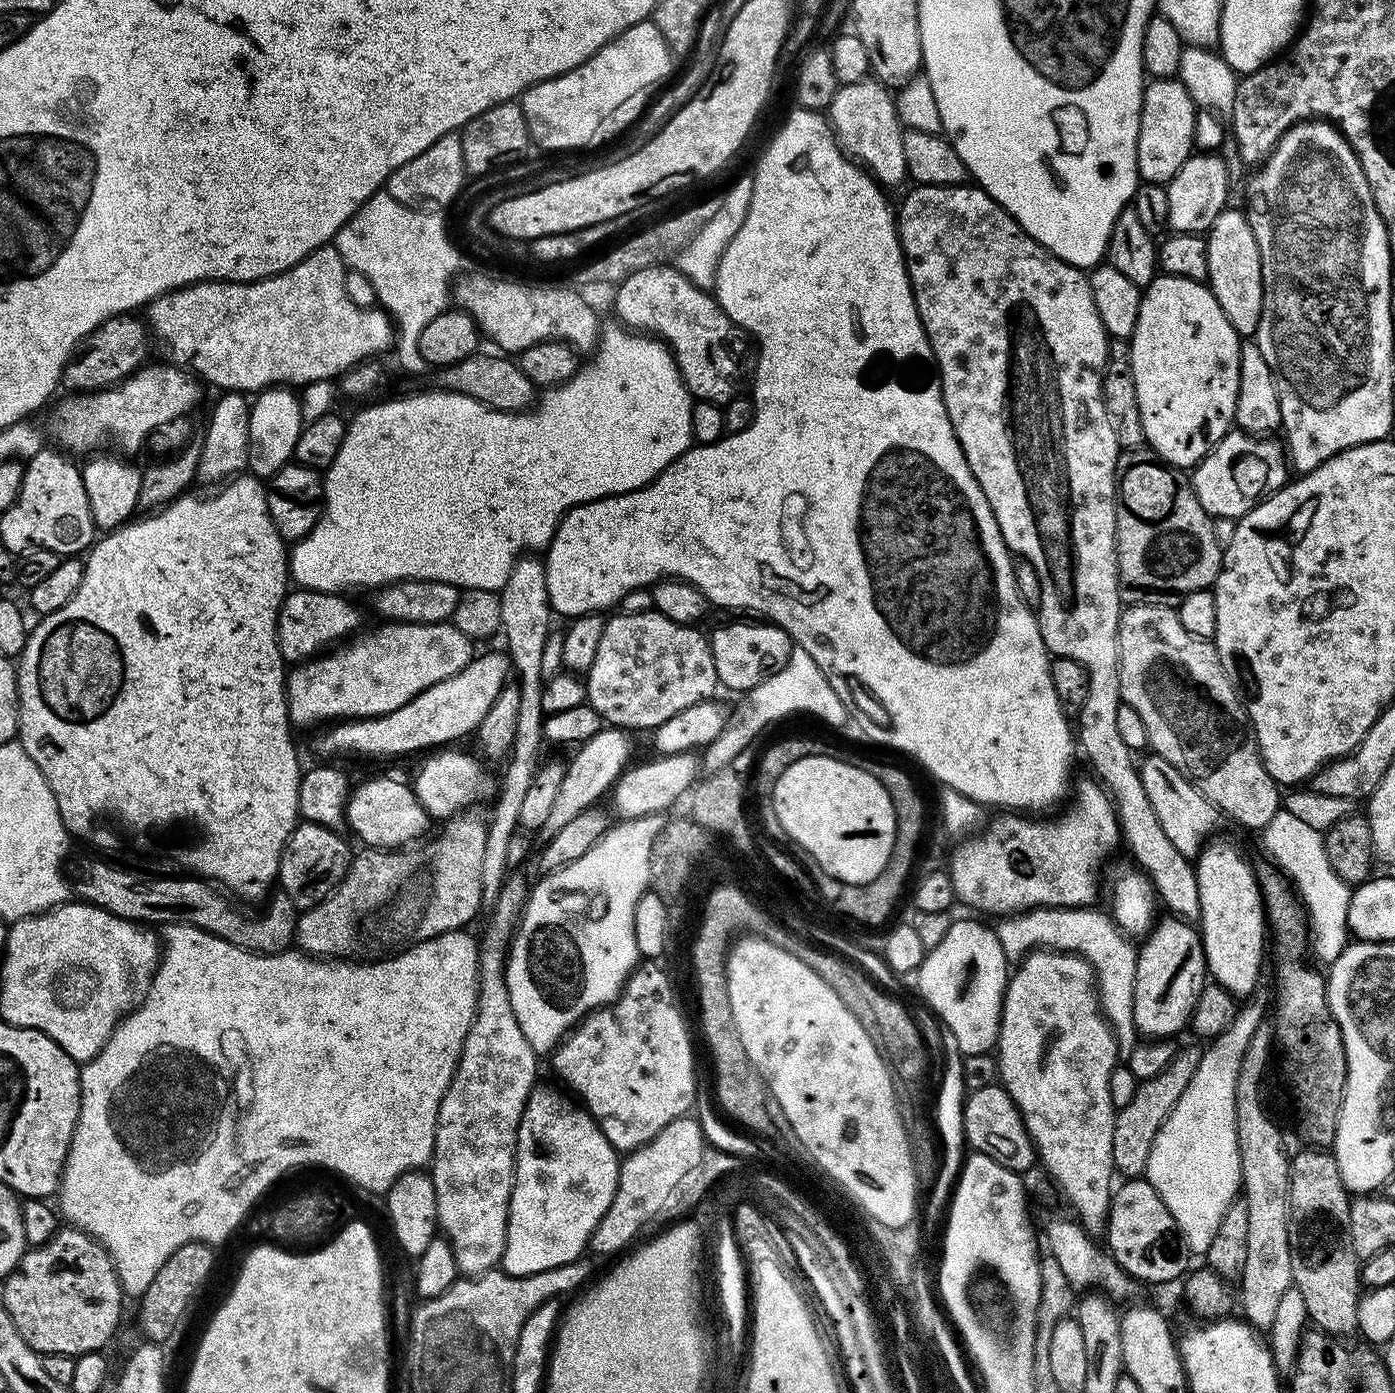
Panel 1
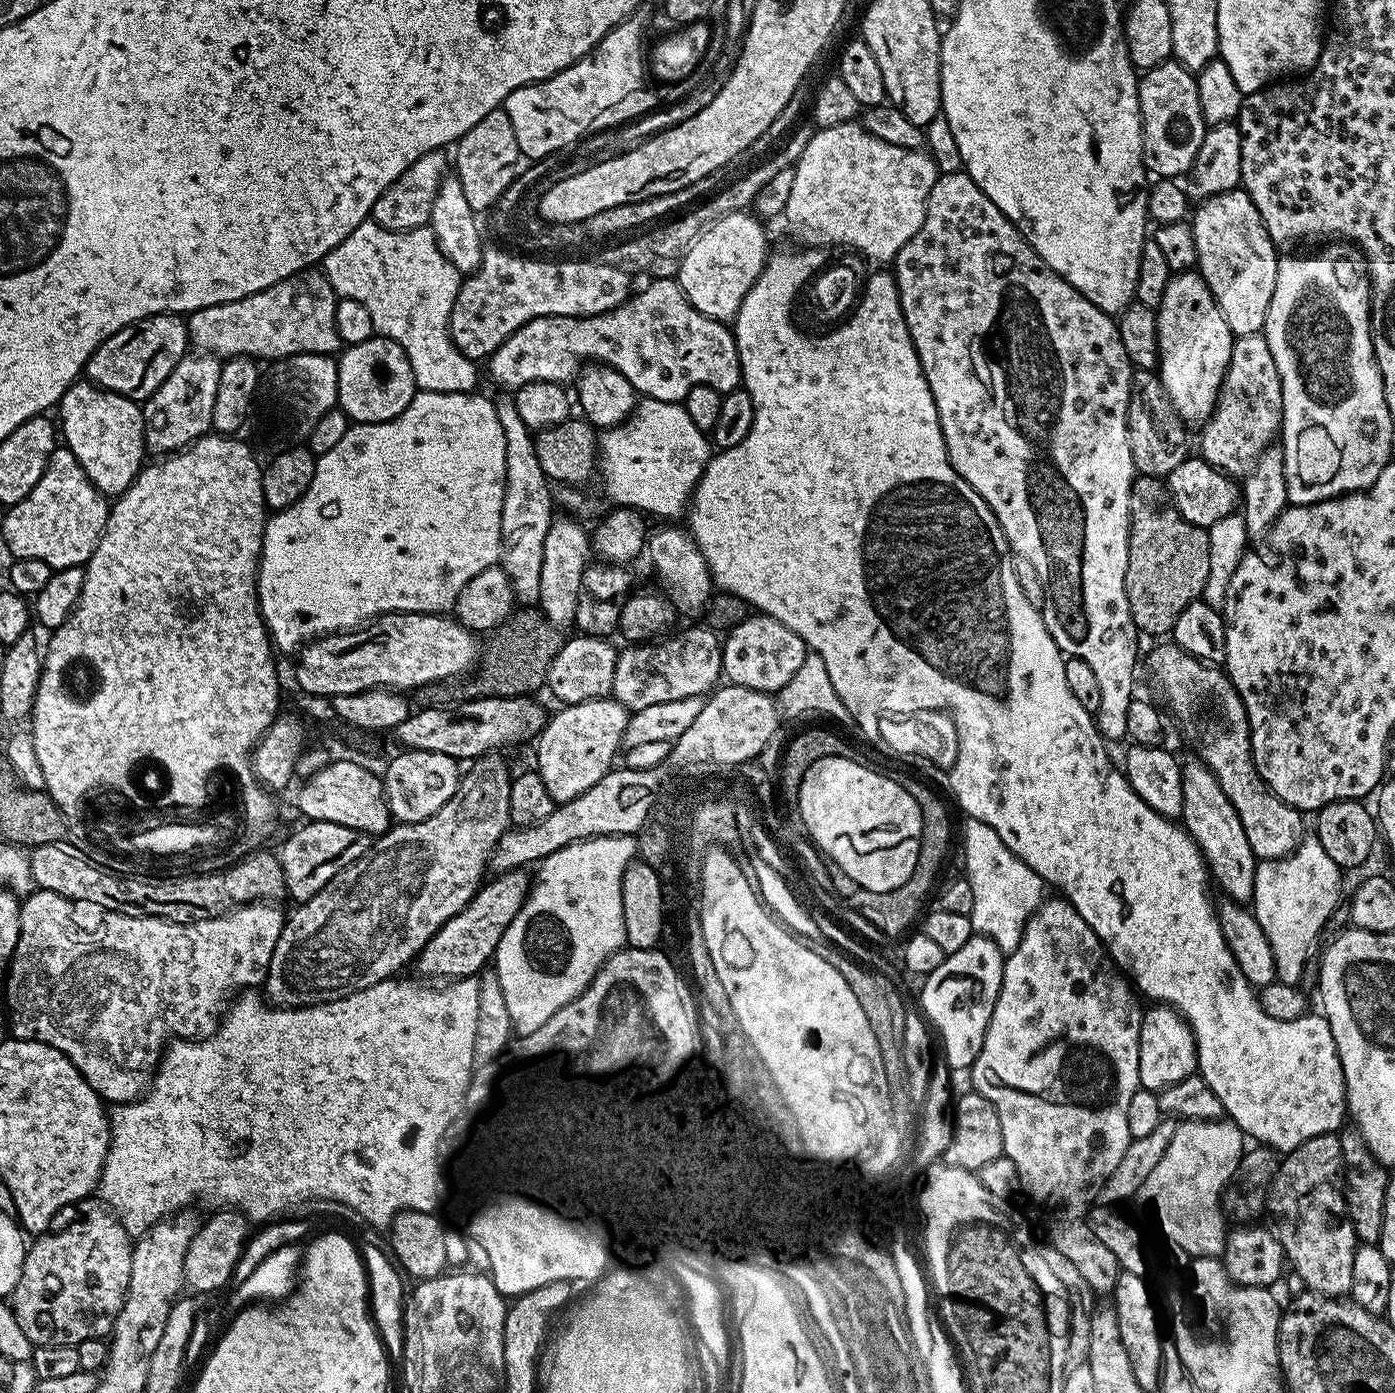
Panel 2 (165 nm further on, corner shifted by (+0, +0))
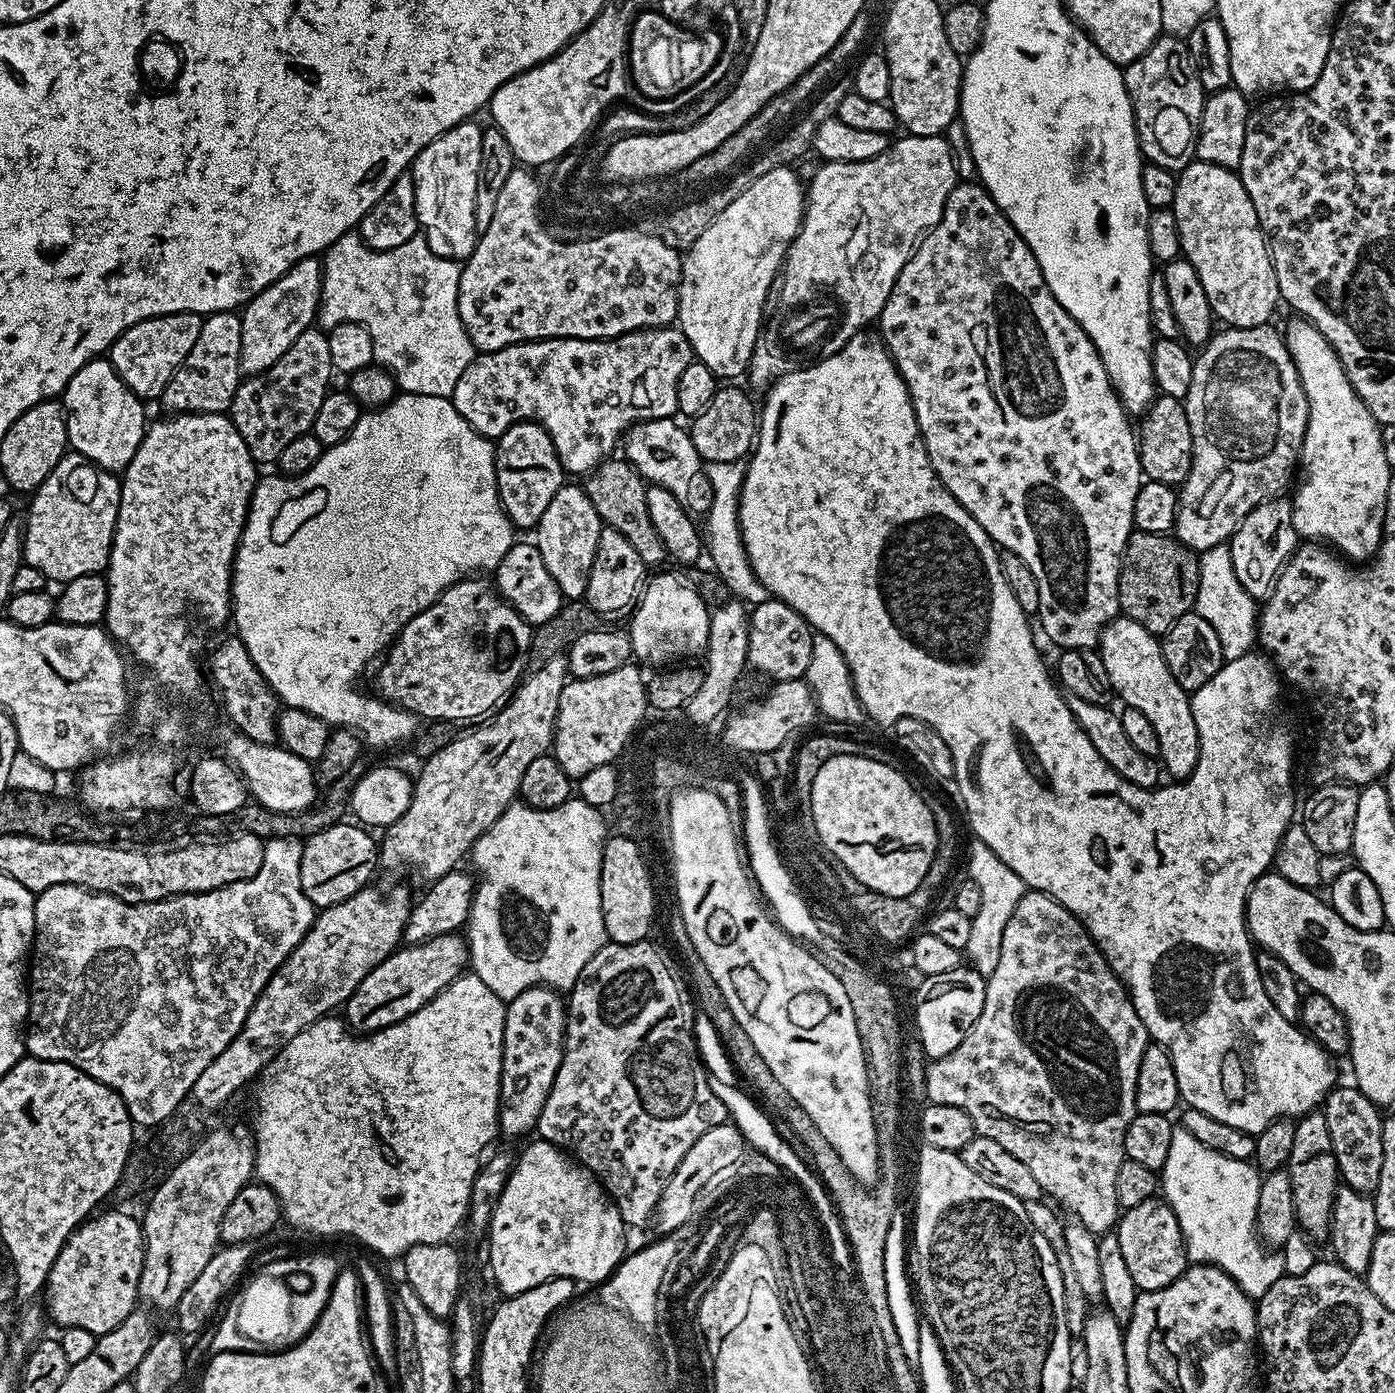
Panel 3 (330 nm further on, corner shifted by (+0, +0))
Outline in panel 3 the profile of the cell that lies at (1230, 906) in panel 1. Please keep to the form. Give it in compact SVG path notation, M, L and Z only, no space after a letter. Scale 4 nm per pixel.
M1120 614L1104 625L1098 651L1102 666L1106 666L1106 674L1110 674L1113 693L1119 699L1121 696L1127 707L1142 710L1150 726L1154 726L1154 734L1158 734L1158 759L1163 771L1167 775L1169 772L1172 775L1169 777L1176 782L1188 779L1194 766L1198 766L1198 726L1194 726L1189 693L1174 682L1174 674L1170 674L1170 666L1166 666L1166 658L1160 649L1160 640L1146 630L1146 626Z

